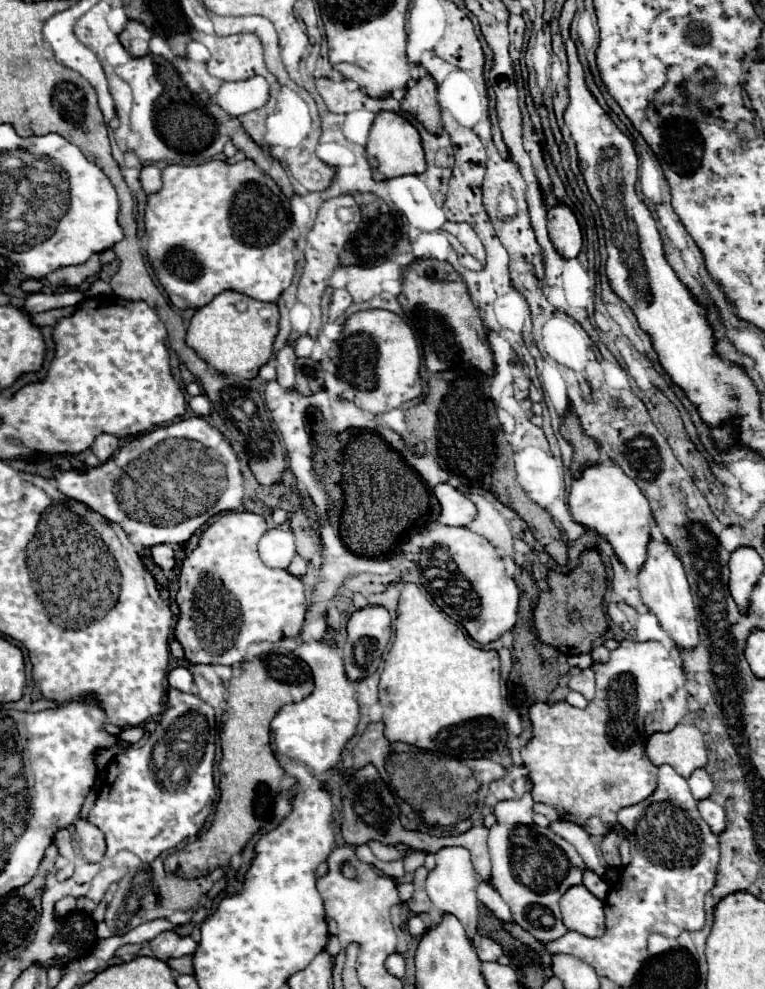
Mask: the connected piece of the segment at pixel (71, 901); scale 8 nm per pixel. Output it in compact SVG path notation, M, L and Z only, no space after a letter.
M65 896L65 898L61 898L61 900L57 902L55 908L57 908L59 916L67 916L67 914L75 912L75 898L73 898L73 896Z

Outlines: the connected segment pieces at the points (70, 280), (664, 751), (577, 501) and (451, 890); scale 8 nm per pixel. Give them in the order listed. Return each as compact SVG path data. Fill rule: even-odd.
M93 254L85 264L81 266L67 266L67 268L59 268L55 272L51 272L47 276L47 280L51 284L57 284L57 286L79 286L83 284L87 278L95 276L101 272L101 264L99 264L99 254Z
M679 724L667 734L659 732L649 736L645 752L655 766L669 764L683 778L689 778L693 770L707 766L703 734L693 724Z
M617 464L589 466L579 480L573 482L569 492L571 518L583 526L597 530L613 546L621 564L637 574L647 558L647 546L651 540L651 508L637 484L623 474Z
M443 848L435 854L435 860L437 860L437 868L429 872L429 878L427 878L427 884L425 884L427 896L433 902L433 906L439 910L441 916L453 914L465 926L469 940L473 940L475 934L477 934L477 916L479 916L477 896L475 896L479 876L473 870L471 856L465 848Z

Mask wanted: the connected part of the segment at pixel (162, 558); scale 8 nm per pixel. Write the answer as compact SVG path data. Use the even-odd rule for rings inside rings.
M169 544L153 546L153 548L151 548L151 556L153 556L153 562L155 562L157 566L161 566L165 572L173 570L177 565L175 552Z

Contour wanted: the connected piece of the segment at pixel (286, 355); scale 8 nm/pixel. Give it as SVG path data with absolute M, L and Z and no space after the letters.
M287 344L285 348L281 348L277 352L277 382L281 382L281 386L285 386L285 390L295 390L295 352L293 348Z

